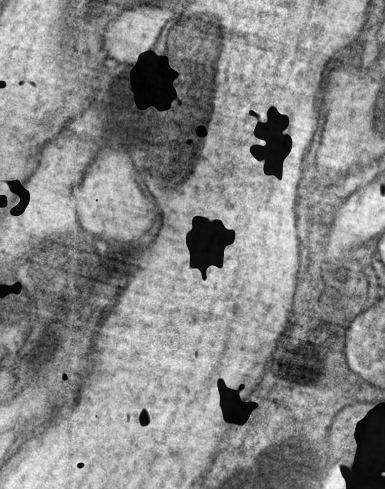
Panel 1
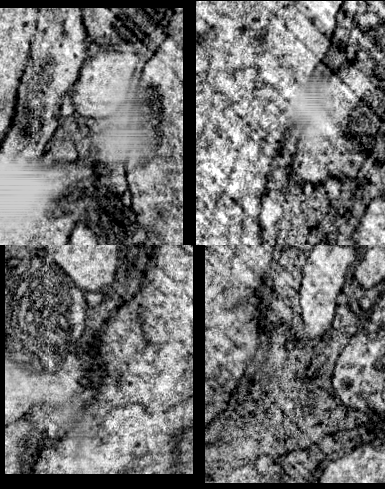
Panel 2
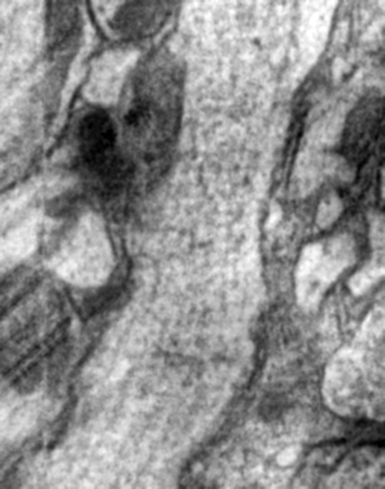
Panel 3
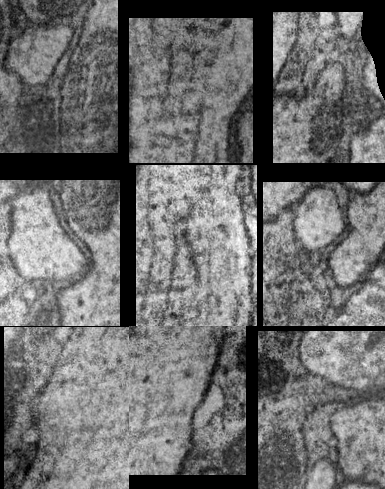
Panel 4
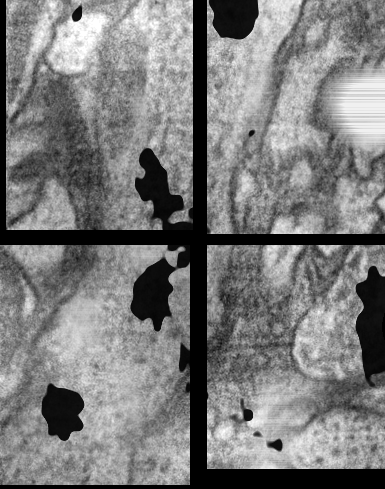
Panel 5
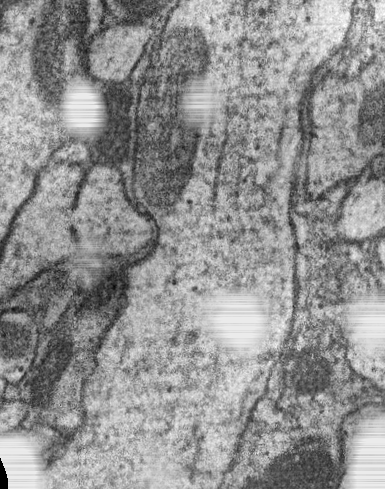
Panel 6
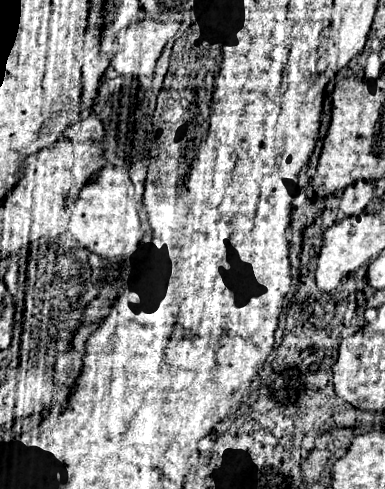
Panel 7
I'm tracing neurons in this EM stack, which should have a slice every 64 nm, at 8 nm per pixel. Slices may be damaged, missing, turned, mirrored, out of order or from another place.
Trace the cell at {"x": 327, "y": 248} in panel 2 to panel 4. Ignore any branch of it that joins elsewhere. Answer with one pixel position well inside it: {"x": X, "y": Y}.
{"x": 319, "y": 216}

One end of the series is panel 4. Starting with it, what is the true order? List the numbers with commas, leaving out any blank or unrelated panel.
4, 6, 1, 7, 3, 5, 2

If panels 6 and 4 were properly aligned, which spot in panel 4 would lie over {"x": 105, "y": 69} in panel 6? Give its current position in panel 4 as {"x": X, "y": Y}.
{"x": 29, "y": 72}

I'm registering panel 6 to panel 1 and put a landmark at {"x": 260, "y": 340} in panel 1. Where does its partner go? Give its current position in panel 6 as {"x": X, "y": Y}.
{"x": 263, "y": 350}

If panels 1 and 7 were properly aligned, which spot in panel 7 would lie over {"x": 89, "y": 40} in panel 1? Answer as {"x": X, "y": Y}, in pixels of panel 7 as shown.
{"x": 91, "y": 51}

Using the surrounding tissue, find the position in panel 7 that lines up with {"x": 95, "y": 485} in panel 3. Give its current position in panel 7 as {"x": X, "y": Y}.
{"x": 103, "y": 454}

